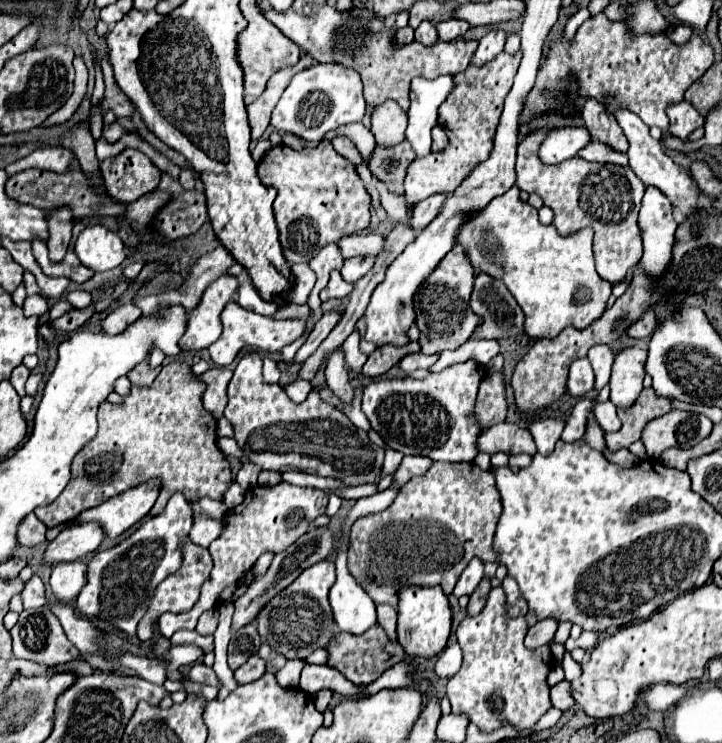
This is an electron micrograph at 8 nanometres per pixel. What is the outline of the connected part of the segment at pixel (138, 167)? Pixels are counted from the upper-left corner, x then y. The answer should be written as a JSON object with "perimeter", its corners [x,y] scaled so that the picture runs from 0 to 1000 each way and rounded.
{"perimeter":[[[173,199],[168,207],[140,218],[145,250],[159,269],[187,272],[220,248],[220,229],[212,218],[187,199]]]}

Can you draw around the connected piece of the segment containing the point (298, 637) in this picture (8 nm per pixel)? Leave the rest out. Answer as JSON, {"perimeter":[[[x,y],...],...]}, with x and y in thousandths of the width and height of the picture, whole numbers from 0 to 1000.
{"perimeter":[[[458,754],[439,756],[425,767],[420,767],[406,786],[389,794],[389,799],[378,802],[373,808],[373,816],[367,816],[361,826],[356,826],[350,837],[359,848],[359,856],[370,861],[378,875],[384,875],[400,888],[403,886],[422,888],[434,875],[450,872],[458,864],[464,845],[461,824],[453,805],[461,783],[464,783],[464,759]]]}

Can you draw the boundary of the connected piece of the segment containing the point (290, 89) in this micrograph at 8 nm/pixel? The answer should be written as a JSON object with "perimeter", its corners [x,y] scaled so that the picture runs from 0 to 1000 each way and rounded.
{"perimeter":[[[439,83],[406,102],[406,108],[395,118],[392,129],[386,132],[378,148],[375,170],[381,170],[389,178],[403,178],[436,194],[450,183],[450,178],[472,167],[500,164],[506,156],[506,148],[508,148],[508,140],[503,132],[503,116],[500,116],[497,100],[478,89]]]}

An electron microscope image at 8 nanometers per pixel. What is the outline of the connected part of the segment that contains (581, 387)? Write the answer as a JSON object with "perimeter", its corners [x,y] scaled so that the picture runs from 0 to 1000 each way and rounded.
{"perimeter":[[[805,482],[805,485],[794,487],[788,495],[788,514],[785,514],[788,530],[791,533],[810,533],[821,525],[821,520],[824,520],[824,503],[821,503],[816,485]]]}

